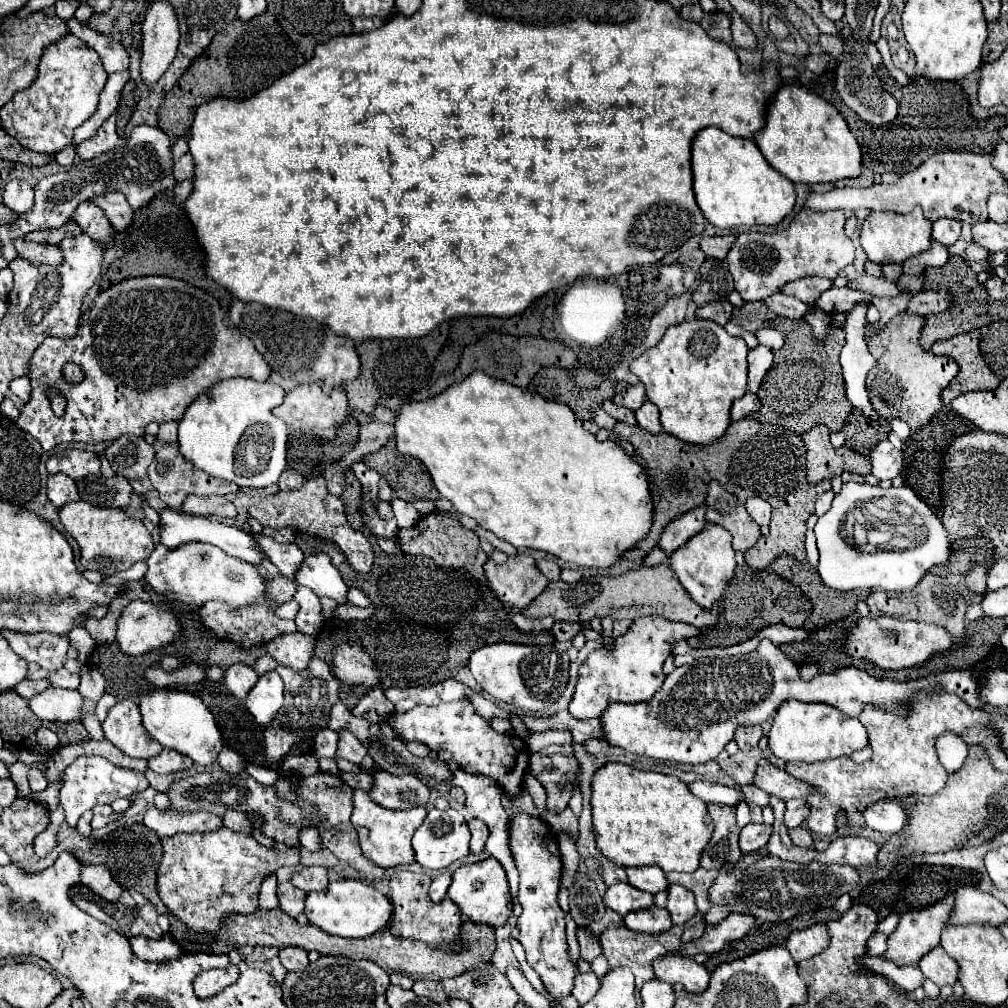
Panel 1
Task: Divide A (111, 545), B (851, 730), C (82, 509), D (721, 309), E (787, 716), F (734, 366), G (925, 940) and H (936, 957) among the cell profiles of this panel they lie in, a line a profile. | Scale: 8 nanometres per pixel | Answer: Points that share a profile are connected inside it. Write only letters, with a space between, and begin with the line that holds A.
A C
B E
D
F
G
H

